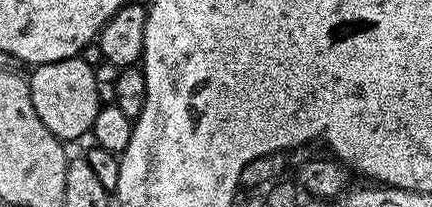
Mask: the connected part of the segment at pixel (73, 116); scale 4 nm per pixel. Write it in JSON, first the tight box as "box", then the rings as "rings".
{"box":[28,56,103,142],"rings":[[[72,56],[59,62],[38,64],[28,73],[31,102],[35,102],[35,114],[43,126],[51,130],[58,140],[70,142],[88,133],[93,127],[97,111],[103,106],[103,99],[97,93],[97,76],[91,65],[81,56]]]}

